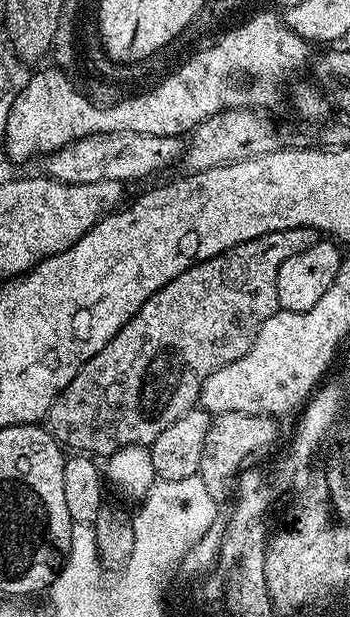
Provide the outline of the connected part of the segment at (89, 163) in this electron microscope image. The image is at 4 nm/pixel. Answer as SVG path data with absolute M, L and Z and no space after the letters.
M109 132L108 134L90 134L70 142L60 150L55 150L42 159L42 173L58 182L69 184L95 184L105 180L113 180L130 184L138 178L147 178L154 170L165 170L174 162L178 163L185 153L185 142L179 136L153 136L145 132Z

